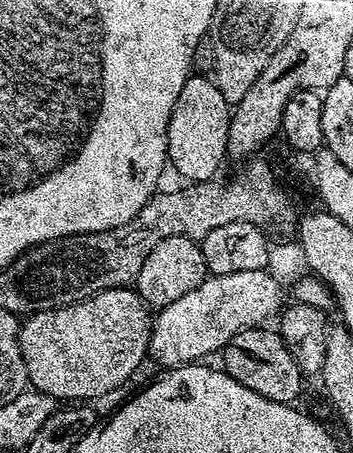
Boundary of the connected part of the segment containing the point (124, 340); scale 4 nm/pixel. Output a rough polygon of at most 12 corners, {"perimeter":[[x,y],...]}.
{"perimeter":[[134,287],[30,313],[30,387],[56,402],[115,392],[153,348]]}

